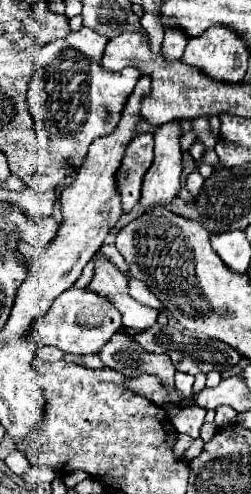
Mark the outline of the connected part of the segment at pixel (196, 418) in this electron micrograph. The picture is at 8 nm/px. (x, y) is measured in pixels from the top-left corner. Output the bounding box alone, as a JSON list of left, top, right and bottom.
[172,406,206,438]

